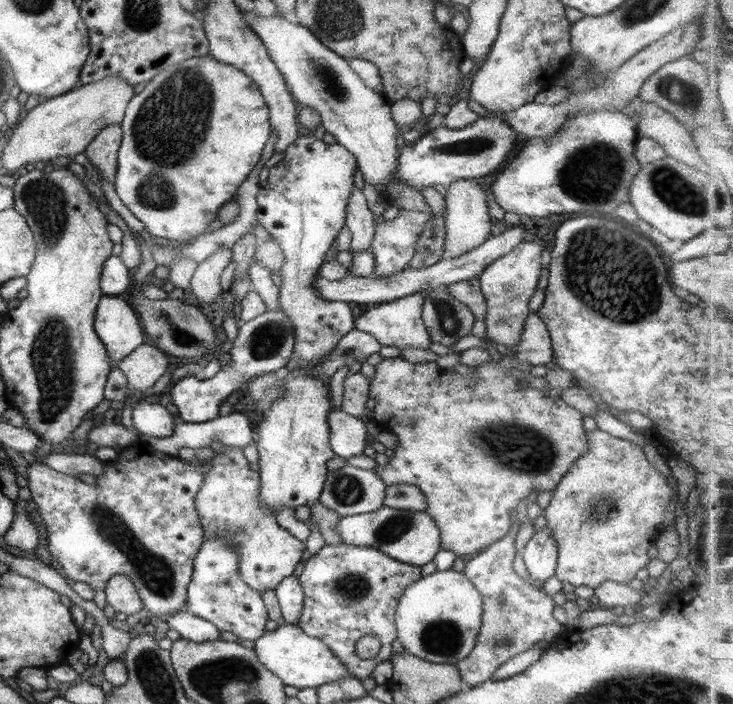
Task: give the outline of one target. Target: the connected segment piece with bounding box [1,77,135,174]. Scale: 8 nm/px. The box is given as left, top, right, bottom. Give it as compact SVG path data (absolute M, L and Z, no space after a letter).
M105 77L40 101L7 132L1 152L1 171L13 174L23 171L23 166L29 163L36 166L52 158L72 158L83 152L103 128L120 125L125 107L134 94L133 86L121 78Z

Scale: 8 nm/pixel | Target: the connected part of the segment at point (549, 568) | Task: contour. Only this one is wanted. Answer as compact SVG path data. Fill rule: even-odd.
M542 526L536 534L523 546L521 558L533 583L543 584L547 578L554 575L556 566L557 548L550 531Z

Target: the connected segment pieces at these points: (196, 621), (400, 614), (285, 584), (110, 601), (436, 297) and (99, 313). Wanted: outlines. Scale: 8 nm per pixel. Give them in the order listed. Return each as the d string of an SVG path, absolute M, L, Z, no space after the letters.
M187 610L172 613L165 618L168 628L179 634L179 638L194 643L213 642L219 639L219 631L213 624L190 614Z
M434 571L413 581L400 596L394 615L397 640L415 658L433 664L455 664L474 647L482 616L481 595L463 571Z
M297 572L283 578L274 588L280 616L285 624L297 624L303 605L303 591Z
M113 575L105 585L106 605L111 606L115 613L127 616L140 612L143 607L133 582L125 575Z
M443 285L425 292L420 317L430 342L446 347L470 334L475 319L469 308L449 295Z
M100 296L93 316L93 328L112 366L143 344L141 327L134 310L125 300Z

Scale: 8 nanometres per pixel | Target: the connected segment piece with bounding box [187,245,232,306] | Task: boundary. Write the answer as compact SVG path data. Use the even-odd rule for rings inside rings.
M223 245L207 256L207 259L203 259L193 272L187 298L196 306L214 302L223 292L219 286L219 277L231 260L230 249Z

